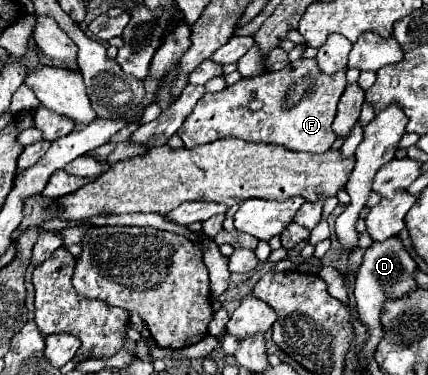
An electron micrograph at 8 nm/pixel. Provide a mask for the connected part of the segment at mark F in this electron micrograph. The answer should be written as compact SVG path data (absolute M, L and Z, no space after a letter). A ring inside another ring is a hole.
M298 59L292 63L292 67L286 67L282 71L268 71L266 75L250 79L244 77L236 85L226 87L220 93L204 93L204 97L192 109L190 117L184 119L182 127L178 129L178 135L184 141L186 149L206 145L222 137L238 137L254 143L284 145L290 151L324 153L332 147L336 139L336 133L332 131L332 121L336 117L336 105L340 101L340 93L344 93L344 87L346 87L346 71L324 75L318 69L316 59ZM302 77L312 77L318 83L314 91L308 91L298 105L286 109L284 107L286 89ZM250 99L260 99L264 107L252 113L250 109L246 109L246 103Z

